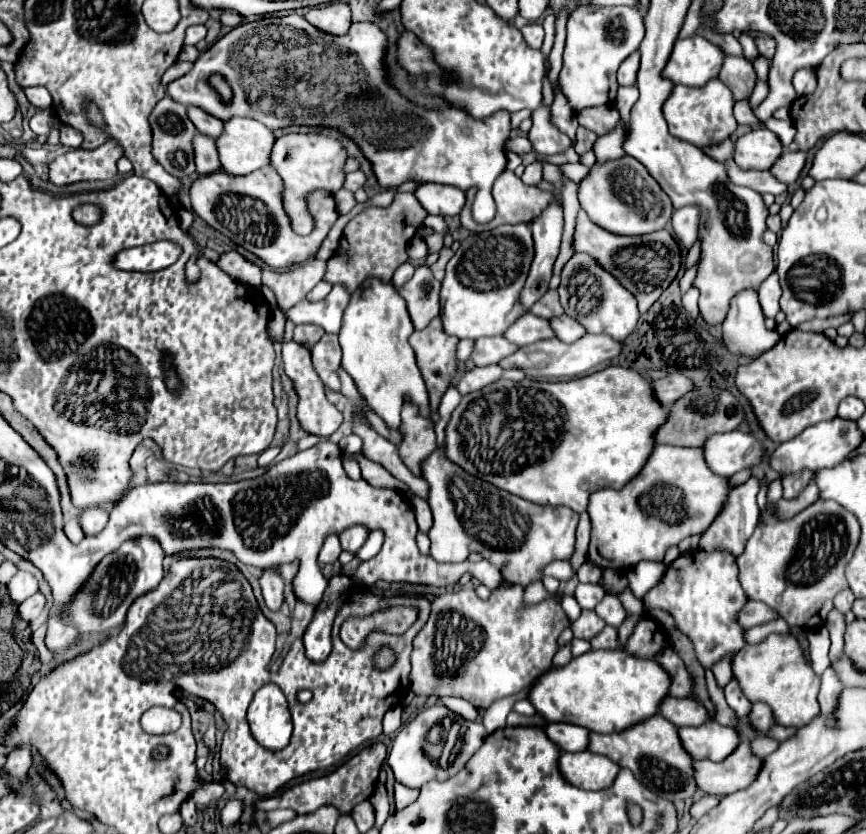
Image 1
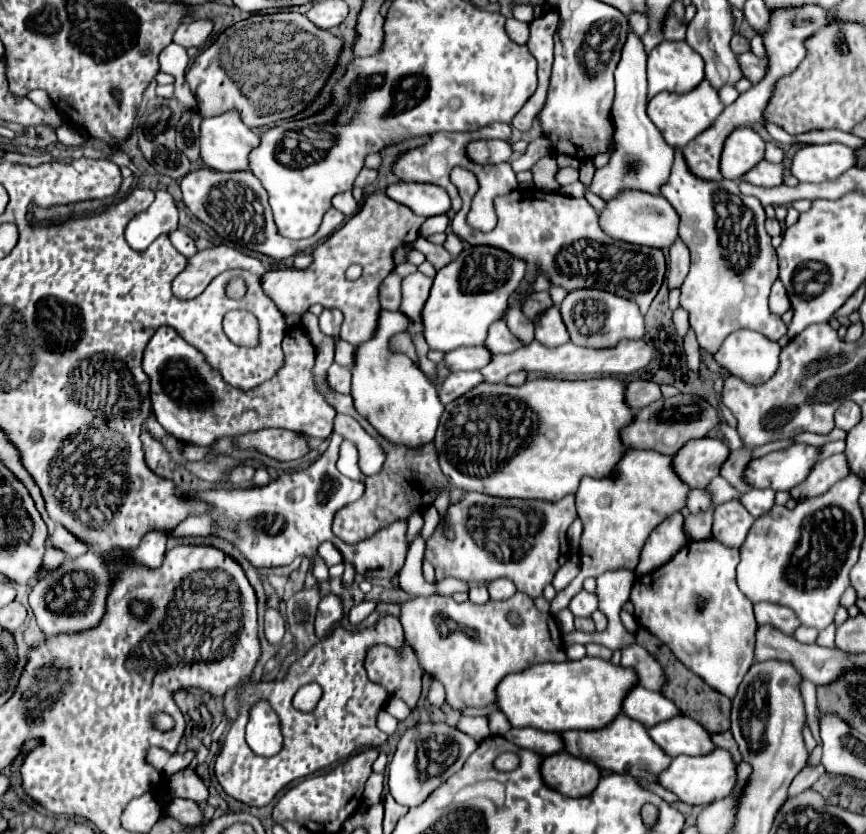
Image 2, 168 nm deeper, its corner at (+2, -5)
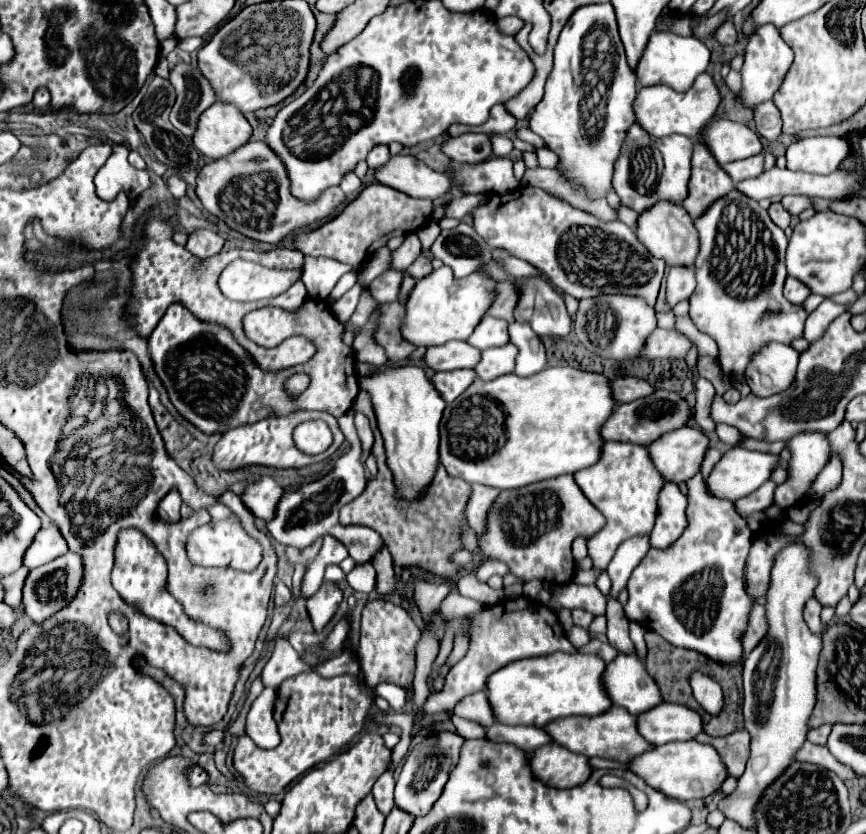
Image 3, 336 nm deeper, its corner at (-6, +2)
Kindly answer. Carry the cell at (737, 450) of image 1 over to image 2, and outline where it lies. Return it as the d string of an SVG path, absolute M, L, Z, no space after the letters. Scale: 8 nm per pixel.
M718 438L690 440L676 456L676 470L690 488L706 488L728 460L730 448Z

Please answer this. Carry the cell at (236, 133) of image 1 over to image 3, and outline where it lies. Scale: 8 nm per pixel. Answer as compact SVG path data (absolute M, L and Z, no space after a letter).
M216 101L200 115L192 141L206 157L220 159L246 145L250 135L252 127L246 117L232 103Z

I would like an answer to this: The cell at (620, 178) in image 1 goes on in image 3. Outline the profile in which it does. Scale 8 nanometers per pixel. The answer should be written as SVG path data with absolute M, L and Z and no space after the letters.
M660 203L648 209L648 213L638 215L638 225L636 225L636 237L638 241L658 259L666 261L670 267L692 267L700 249L700 241L696 237L696 227L688 213L684 213L682 205L672 205L672 203Z

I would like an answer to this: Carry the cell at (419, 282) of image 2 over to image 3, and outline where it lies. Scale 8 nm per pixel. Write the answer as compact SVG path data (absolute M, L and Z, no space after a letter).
M420 253L418 257L416 257L416 261L406 269L412 277L416 277L416 279L420 279L420 277L426 277L430 271L432 271L432 265L430 265L430 259L424 255L424 253Z

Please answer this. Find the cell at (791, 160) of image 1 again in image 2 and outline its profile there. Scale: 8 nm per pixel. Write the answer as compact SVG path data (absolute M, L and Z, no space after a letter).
M762 160L760 164L756 164L756 168L752 168L752 172L748 172L748 176L744 176L744 180L756 186L766 186L766 188L782 186L784 184L784 164L772 164L768 160Z

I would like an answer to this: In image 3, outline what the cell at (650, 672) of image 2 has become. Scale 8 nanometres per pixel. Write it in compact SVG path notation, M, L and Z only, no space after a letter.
M618 599L608 601L606 609L606 619L608 619L608 641L624 653L634 653L634 645L628 637L628 619L624 617L624 609Z

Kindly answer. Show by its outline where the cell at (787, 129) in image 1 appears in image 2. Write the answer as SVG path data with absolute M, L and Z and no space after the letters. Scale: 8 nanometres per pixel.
M766 142L766 156L768 162L782 162L784 158L784 150L776 144L776 142Z

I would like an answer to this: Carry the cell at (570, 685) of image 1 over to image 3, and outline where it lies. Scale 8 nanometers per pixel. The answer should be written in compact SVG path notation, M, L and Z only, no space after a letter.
M554 653L532 659L512 661L488 677L486 695L498 723L544 727L558 717L568 715L600 715L610 703L604 693L600 671L604 661L596 655Z

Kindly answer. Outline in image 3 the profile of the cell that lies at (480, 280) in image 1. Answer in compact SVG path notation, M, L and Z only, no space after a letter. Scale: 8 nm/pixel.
M442 265L430 275L418 279L412 291L408 293L408 299L404 303L406 315L400 325L402 337L416 347L444 345L446 341L452 339L466 341L468 335L472 335L474 327L484 317L484 313L488 311L488 305L492 303L494 285L496 283L488 281L484 273L472 273L464 279L456 279L452 275L452 269Z

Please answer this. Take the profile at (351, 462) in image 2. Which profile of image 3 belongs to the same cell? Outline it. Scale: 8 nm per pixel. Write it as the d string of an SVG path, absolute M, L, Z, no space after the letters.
M360 411L356 413L356 429L358 429L358 435L360 435L360 439L362 439L364 451L370 451L374 437L372 437L372 429L370 429L368 417L366 417L364 413L360 413Z

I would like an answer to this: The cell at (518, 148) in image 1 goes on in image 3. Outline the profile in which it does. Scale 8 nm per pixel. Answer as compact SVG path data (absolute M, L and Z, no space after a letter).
M466 133L458 137L448 137L442 143L442 153L458 163L480 163L492 153L492 149L488 135Z

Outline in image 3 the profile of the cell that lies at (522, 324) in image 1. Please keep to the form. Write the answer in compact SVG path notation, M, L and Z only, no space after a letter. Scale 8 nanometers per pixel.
M484 315L484 319L478 323L478 327L466 339L466 343L478 349L488 349L492 345L504 345L508 343L508 325L502 319Z

